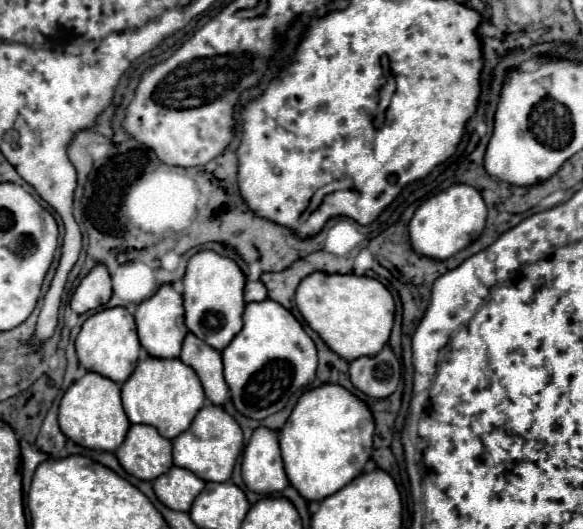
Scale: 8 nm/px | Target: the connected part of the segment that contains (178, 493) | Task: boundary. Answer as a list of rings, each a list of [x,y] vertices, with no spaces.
[[[173,466],[165,474],[153,480],[153,490],[167,508],[187,512],[195,496],[203,490],[203,484],[205,482],[191,470]]]

